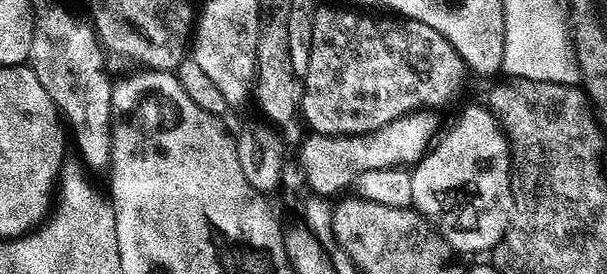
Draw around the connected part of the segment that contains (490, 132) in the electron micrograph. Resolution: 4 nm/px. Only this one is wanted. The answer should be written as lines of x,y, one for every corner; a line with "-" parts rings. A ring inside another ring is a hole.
479,105
469,106
456,119
455,126
443,138
442,136
438,138
439,149
432,148
430,152
420,157
411,169
413,183
411,205
417,207
420,217
427,218
434,225
435,232
441,234
451,244
456,254
483,252
486,254
495,248
504,230
505,213
503,217
503,209
499,206
499,192
502,189
504,192
505,182
511,175
511,146
508,145
507,136
499,128
499,122
490,109

